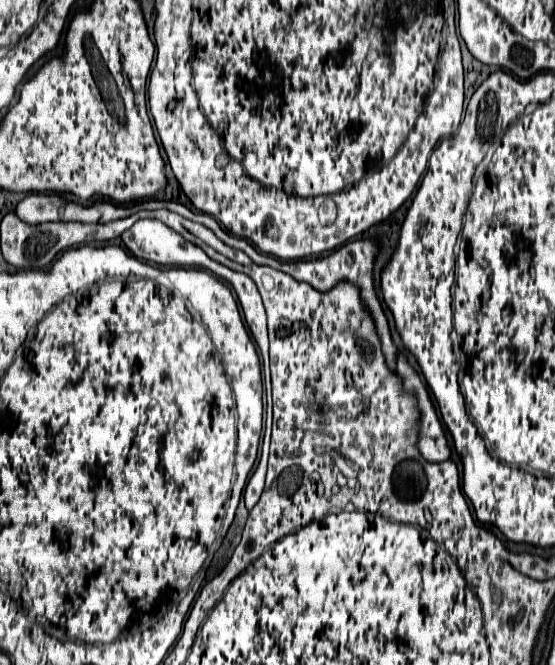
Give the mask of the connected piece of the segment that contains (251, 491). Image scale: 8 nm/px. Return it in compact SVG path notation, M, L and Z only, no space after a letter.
M266 457L260 461L260 465L256 467L256 471L252 473L248 485L246 485L246 491L244 491L244 501L246 501L246 507L248 511L258 503L260 495L262 495L262 489L264 489L264 477L266 477Z

